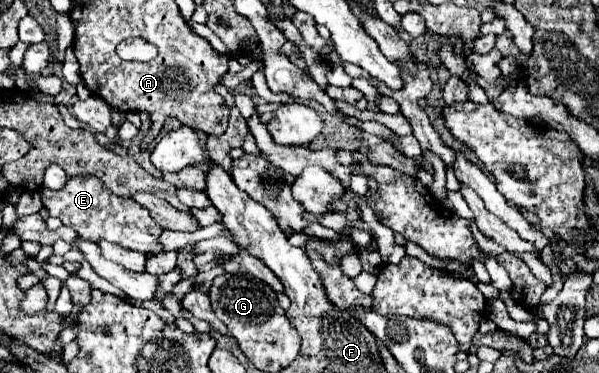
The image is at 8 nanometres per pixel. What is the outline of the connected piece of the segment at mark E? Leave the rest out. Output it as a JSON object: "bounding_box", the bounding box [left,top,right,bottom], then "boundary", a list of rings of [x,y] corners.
{"bounding_box":[39,178,163,254],"boundary":[[[71,178],[61,190],[41,188],[39,192],[43,206],[49,216],[59,218],[65,226],[71,226],[83,240],[109,240],[121,244],[123,248],[137,250],[143,254],[159,254],[159,236],[163,228],[155,224],[147,208],[141,208],[133,198],[113,196],[97,178]]]}

